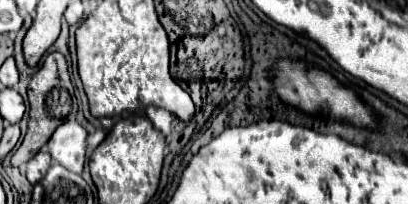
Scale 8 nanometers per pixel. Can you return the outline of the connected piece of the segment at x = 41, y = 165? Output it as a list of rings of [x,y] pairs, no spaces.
[[[41,149],[29,163],[27,163],[27,179],[31,185],[39,183],[45,175],[47,175],[47,169],[51,165],[51,155],[47,153],[47,149]]]

